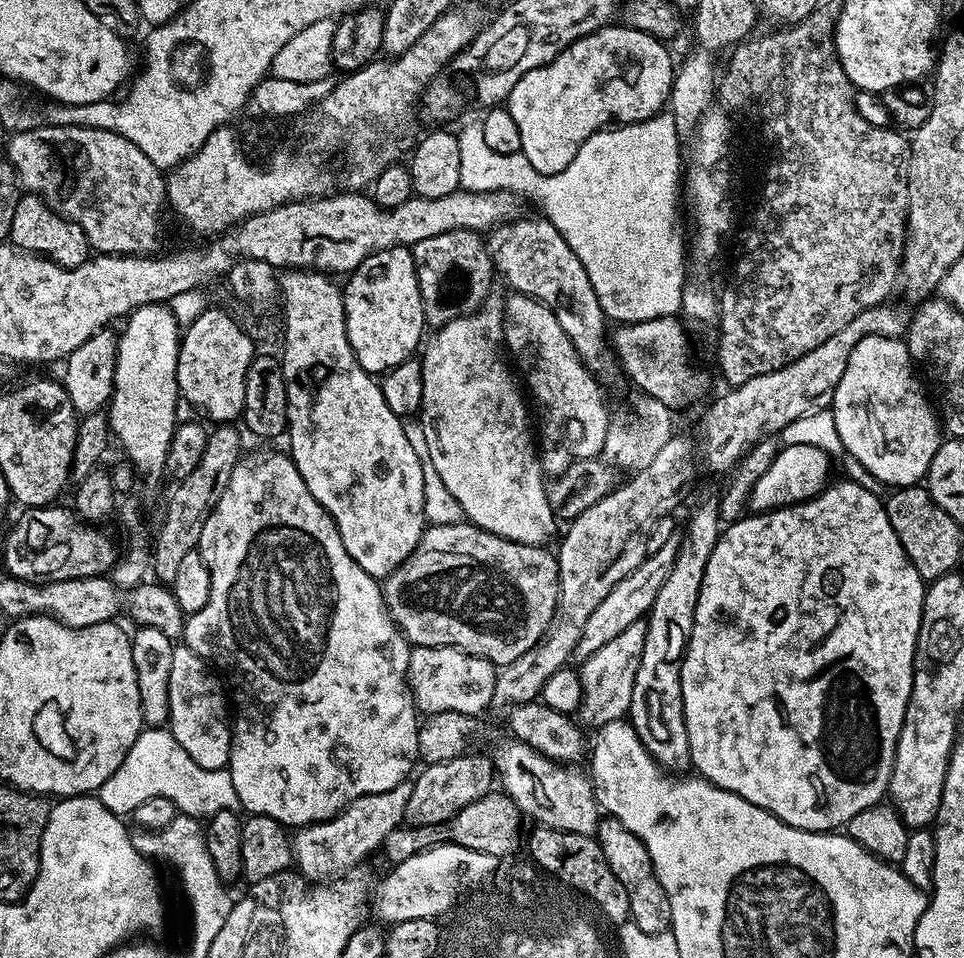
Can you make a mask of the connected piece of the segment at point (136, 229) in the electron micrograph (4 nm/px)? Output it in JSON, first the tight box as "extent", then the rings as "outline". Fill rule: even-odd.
{"extent":[6,124,168,256],"outline":[[[57,124],[47,127],[39,128],[39,126],[33,126],[25,131],[15,133],[11,137],[12,149],[6,153],[6,159],[15,168],[21,189],[27,190],[32,194],[48,194],[51,188],[56,192],[64,192],[68,188],[68,197],[64,200],[64,208],[62,207],[63,215],[79,222],[84,227],[84,232],[88,235],[89,245],[97,253],[119,254],[121,256],[143,256],[155,253],[159,249],[156,247],[160,244],[160,215],[166,212],[168,202],[168,182],[165,173],[158,166],[154,166],[154,162],[150,162],[150,158],[146,158],[146,154],[142,154],[142,150],[138,150],[138,146],[134,146],[134,142],[130,142],[130,138],[122,138],[122,134],[117,132],[102,130],[101,128],[80,128],[76,124]],[[104,207],[112,208],[112,216],[96,217],[96,212],[102,211]]]}

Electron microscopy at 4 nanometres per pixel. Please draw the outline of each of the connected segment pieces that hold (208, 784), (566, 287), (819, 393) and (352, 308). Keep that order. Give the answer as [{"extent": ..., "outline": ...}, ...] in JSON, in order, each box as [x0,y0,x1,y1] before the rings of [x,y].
[{"extent":[96,727,242,820],"outline":[[[165,727],[143,729],[118,770],[97,789],[96,796],[108,810],[121,818],[135,813],[143,802],[156,797],[174,802],[181,815],[199,820],[211,819],[216,813],[239,813],[242,810],[241,799],[228,770],[202,768]]]},{"extent":[486,218,622,385],"outline":[[[521,218],[510,224],[501,224],[487,237],[486,247],[495,271],[504,275],[512,292],[534,298],[552,311],[562,330],[566,330],[566,338],[574,342],[574,350],[578,350],[582,362],[601,385],[616,384],[622,380],[622,369],[612,351],[608,337],[610,328],[607,328],[609,325],[598,302],[598,294],[594,294],[594,286],[590,286],[590,278],[586,278],[582,262],[578,254],[570,250],[566,238],[558,234],[547,218],[539,219]]]},{"extent":[704,302,910,473],"outline":[[[885,302],[862,310],[846,326],[842,326],[822,346],[810,350],[802,358],[798,358],[793,364],[787,364],[785,368],[774,370],[765,376],[750,378],[750,382],[742,382],[727,389],[725,396],[720,396],[712,405],[709,406],[704,416],[704,456],[708,459],[708,464],[716,472],[727,473],[735,465],[736,461],[748,451],[752,445],[763,440],[765,436],[776,436],[790,422],[795,422],[798,418],[806,418],[806,414],[823,412],[832,403],[832,395],[842,378],[842,370],[846,370],[846,362],[850,358],[850,350],[862,342],[862,338],[867,336],[895,336],[903,337],[908,331],[908,322],[910,319],[910,308],[904,304],[892,304]]]},{"extent":[343,247,426,374],"outline":[[[407,247],[387,248],[381,252],[370,254],[370,258],[363,260],[355,270],[343,281],[344,313],[346,314],[346,334],[358,362],[367,372],[383,374],[394,366],[413,359],[412,352],[421,347],[426,336],[424,323],[424,307],[422,294],[418,290],[416,277],[416,263],[411,251]]]}]

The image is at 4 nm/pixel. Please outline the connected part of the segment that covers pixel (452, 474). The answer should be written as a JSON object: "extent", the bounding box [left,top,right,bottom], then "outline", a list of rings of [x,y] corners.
{"extent":[418,298,558,546],"outline":[[[495,298],[485,300],[479,310],[461,314],[458,318],[454,318],[440,328],[435,329],[427,337],[426,343],[423,345],[422,353],[424,352],[424,356],[421,355],[419,357],[419,362],[422,366],[422,402],[420,403],[418,419],[423,432],[426,434],[426,442],[430,446],[430,462],[434,462],[434,470],[438,470],[438,478],[442,478],[446,490],[450,490],[450,494],[454,494],[454,498],[458,498],[458,506],[462,506],[465,517],[475,524],[476,527],[486,530],[490,534],[498,534],[502,538],[513,540],[519,544],[538,544],[544,546],[549,543],[547,540],[556,532],[558,517],[552,511],[548,501],[546,480],[543,480],[545,477],[542,475],[542,460],[538,455],[537,441],[534,439],[534,424],[533,421],[532,424],[528,421],[530,404],[526,399],[525,389],[522,387],[517,373],[513,371],[509,361],[502,355],[503,339],[504,314],[501,301],[499,299],[496,301]]]}

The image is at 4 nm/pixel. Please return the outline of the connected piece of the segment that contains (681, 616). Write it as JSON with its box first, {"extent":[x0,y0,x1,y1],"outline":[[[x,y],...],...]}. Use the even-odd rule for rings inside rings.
{"extent":[628,499,722,774],"outline":[[[715,499],[704,500],[692,512],[692,517],[688,520],[688,525],[683,525],[682,535],[680,538],[680,549],[678,550],[678,558],[674,558],[674,567],[671,568],[670,574],[666,578],[666,582],[662,582],[662,590],[658,590],[658,598],[654,598],[654,606],[648,611],[647,622],[648,629],[646,630],[646,642],[642,646],[642,662],[638,662],[638,674],[634,678],[634,694],[632,701],[628,707],[628,716],[630,722],[634,726],[634,730],[638,734],[638,738],[642,742],[642,746],[646,746],[646,750],[656,759],[657,764],[661,768],[672,774],[680,774],[689,767],[690,761],[688,758],[688,735],[686,734],[686,718],[684,717],[684,703],[682,702],[682,682],[680,681],[680,662],[684,658],[684,649],[688,646],[688,639],[692,633],[694,626],[694,610],[698,606],[698,594],[702,590],[702,574],[706,574],[706,562],[710,562],[710,554],[714,554],[714,546],[720,541],[722,531],[722,521],[720,519],[720,506]]]}

